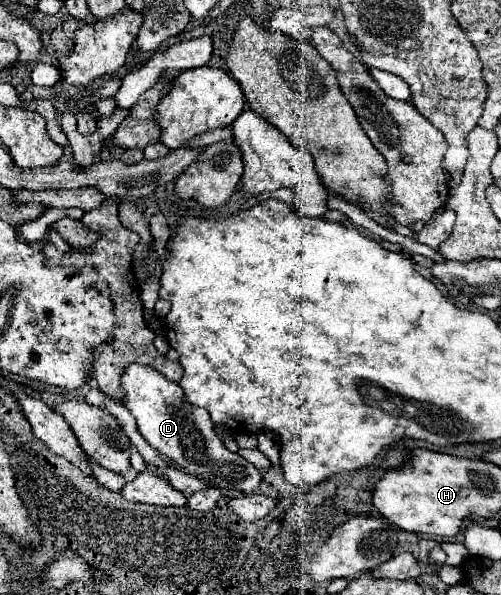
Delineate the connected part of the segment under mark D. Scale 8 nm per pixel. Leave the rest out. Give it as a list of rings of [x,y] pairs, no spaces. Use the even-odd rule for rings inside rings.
[[[133,362],[125,366],[125,374],[121,374],[121,390],[125,394],[123,404],[135,416],[139,432],[165,458],[175,460],[189,474],[205,478],[211,486],[227,494],[249,494],[259,486],[259,470],[245,458],[229,452],[223,446],[223,442],[215,434],[207,410],[189,404],[185,392],[177,382],[169,382],[161,372]]]

